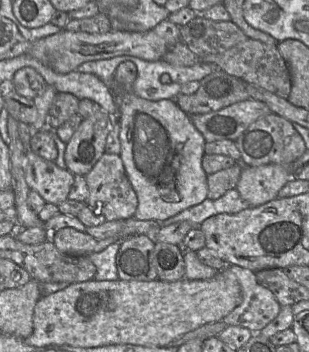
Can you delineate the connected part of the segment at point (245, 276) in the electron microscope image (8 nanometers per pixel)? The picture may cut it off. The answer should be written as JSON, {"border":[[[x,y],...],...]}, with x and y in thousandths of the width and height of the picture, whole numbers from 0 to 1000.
{"border":[[[735,753],[725,764],[767,787],[783,855],[718,912],[735,926],[793,929],[819,949],[835,949],[896,901],[909,881],[906,864],[871,821],[832,801],[825,773],[767,753]]]}

